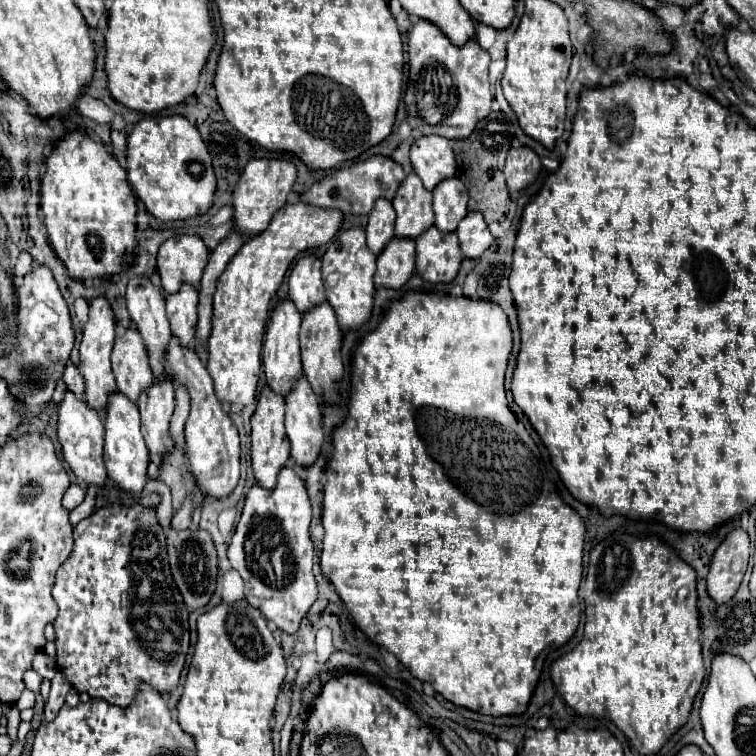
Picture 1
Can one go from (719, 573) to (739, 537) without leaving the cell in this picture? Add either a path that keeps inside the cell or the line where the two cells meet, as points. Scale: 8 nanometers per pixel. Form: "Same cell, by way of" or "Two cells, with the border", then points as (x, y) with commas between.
Same cell, by way of (715, 572), (731, 550)

